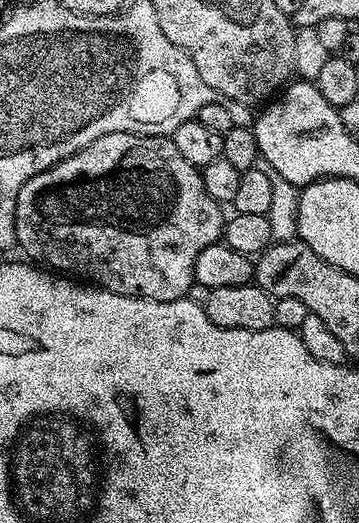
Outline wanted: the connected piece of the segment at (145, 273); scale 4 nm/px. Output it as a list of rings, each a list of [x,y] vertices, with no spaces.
[[[119,131],[110,133],[106,137],[98,137],[98,141],[86,145],[80,151],[75,151],[70,157],[58,161],[50,169],[30,177],[30,181],[22,185],[16,198],[16,243],[29,255],[25,255],[29,260],[47,265],[57,272],[91,281],[95,286],[112,291],[117,297],[174,301],[187,296],[190,285],[194,282],[194,261],[198,261],[198,253],[202,253],[202,249],[210,245],[221,242],[226,215],[220,211],[223,211],[221,204],[216,203],[214,197],[210,197],[210,193],[206,193],[201,168],[190,165],[190,161],[186,161],[186,157],[178,153],[178,145],[174,145],[174,141],[169,136],[136,135],[132,131]]]

